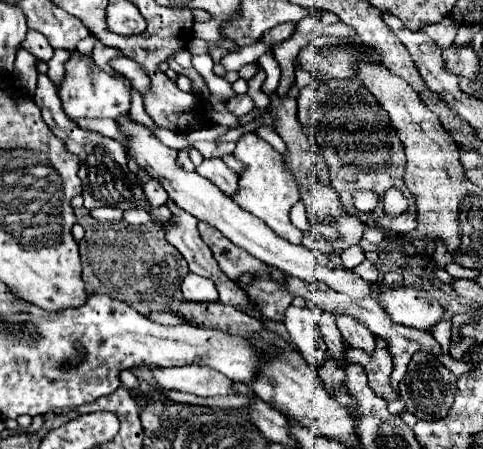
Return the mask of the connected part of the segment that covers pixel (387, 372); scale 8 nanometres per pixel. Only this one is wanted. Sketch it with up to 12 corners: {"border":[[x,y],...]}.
{"border":[[383,338],[377,350],[349,350],[347,360],[366,366],[368,383],[385,400],[397,400],[391,386],[393,358]]}

